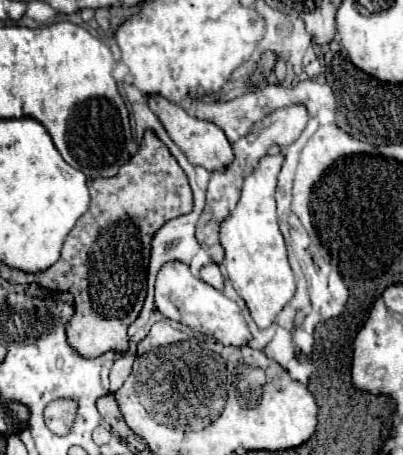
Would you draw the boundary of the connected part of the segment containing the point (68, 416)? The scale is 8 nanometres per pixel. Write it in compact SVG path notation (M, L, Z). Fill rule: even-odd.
M55 400L45 410L45 422L53 432L67 434L71 424L73 424L75 410L77 410L75 402L71 402L71 400Z

